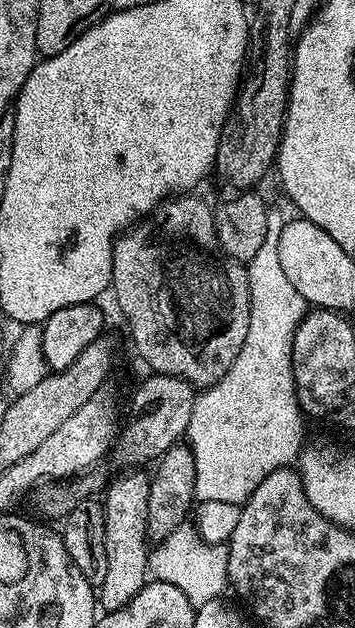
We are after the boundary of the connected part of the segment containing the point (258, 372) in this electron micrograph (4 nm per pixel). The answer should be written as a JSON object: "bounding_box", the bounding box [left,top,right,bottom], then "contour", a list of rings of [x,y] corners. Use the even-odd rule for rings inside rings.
{"bounding_box":[185,209,309,505],"contour":[[[275,209],[267,212],[267,228],[265,241],[257,249],[247,268],[249,293],[249,333],[245,333],[245,345],[241,345],[241,353],[237,353],[237,361],[229,365],[229,373],[221,377],[212,387],[200,390],[195,397],[193,417],[189,417],[189,425],[185,436],[196,461],[195,499],[198,502],[227,501],[240,505],[273,473],[282,467],[291,467],[298,460],[299,452],[305,446],[303,439],[303,423],[305,416],[299,410],[299,398],[295,392],[293,377],[293,337],[297,333],[297,325],[306,317],[309,305],[285,274],[281,266],[281,256],[277,245],[281,241],[285,216]]]}

